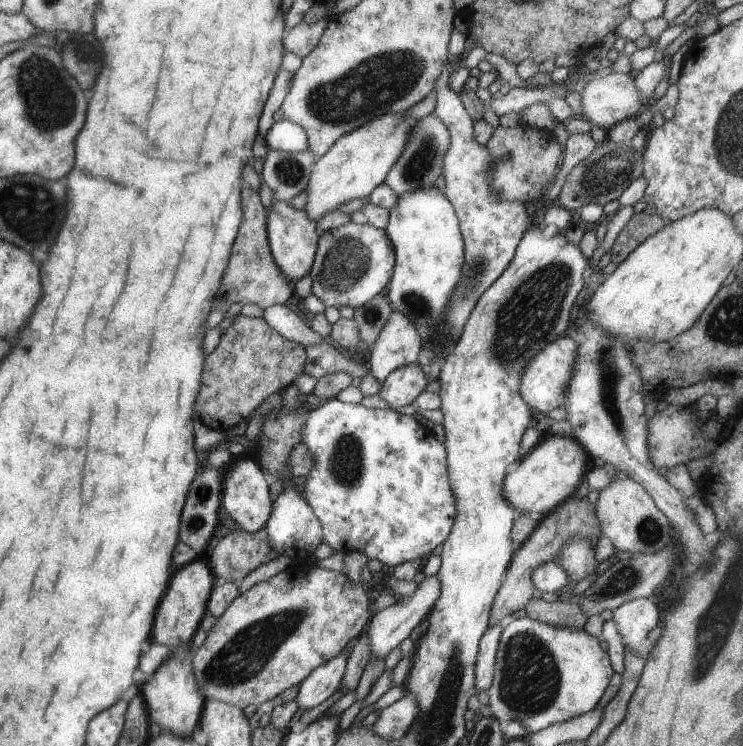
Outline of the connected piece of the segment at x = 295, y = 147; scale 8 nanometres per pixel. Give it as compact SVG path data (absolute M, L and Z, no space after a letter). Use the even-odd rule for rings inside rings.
M276 121L265 134L265 143L270 151L297 153L309 148L308 132L293 121Z

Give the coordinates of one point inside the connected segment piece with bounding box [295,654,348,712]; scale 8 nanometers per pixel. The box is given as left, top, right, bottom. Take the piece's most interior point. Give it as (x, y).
(321, 684)

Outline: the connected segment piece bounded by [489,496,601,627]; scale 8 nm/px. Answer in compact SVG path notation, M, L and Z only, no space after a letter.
M575 496L570 497L570 500L565 500L554 512L543 516L536 530L518 549L515 558L512 560L512 564L508 568L505 583L498 591L496 602L492 606L492 614L489 616L489 626L506 623L513 612L526 606L526 603L532 598L532 592L536 589L532 579L533 570L543 562L557 562L558 553L561 551L568 537L580 535L581 537L591 538L596 547L600 534L601 528L599 527L596 509L594 508L594 504L590 504L586 498L578 500Z

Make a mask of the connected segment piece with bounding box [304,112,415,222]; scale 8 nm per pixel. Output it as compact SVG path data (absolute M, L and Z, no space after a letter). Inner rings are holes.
M404 112L386 114L338 139L313 166L304 209L310 218L317 222L345 202L369 197L374 188L385 182L394 164L401 159L414 121L406 118Z

